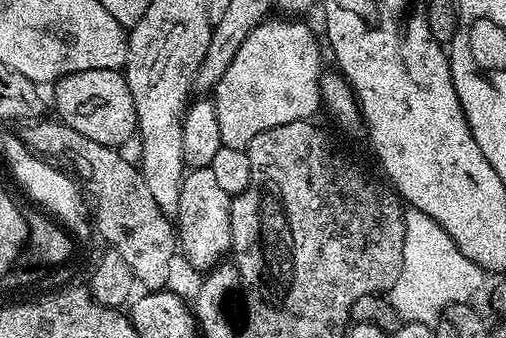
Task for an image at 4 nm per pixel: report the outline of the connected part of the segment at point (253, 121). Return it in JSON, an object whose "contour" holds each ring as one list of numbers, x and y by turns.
{"contour":[[274,17,264,19,249,31,213,90,221,139,234,149,246,149,253,138,261,131,269,131,269,127,306,121,321,109,319,45,314,31,303,22,306,20]]}

